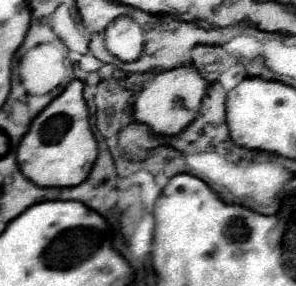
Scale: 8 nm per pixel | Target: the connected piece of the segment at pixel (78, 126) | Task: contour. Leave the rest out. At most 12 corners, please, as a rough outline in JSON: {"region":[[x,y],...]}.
{"region":[[82,83],[30,123],[16,149],[24,177],[76,187],[98,149]]}

